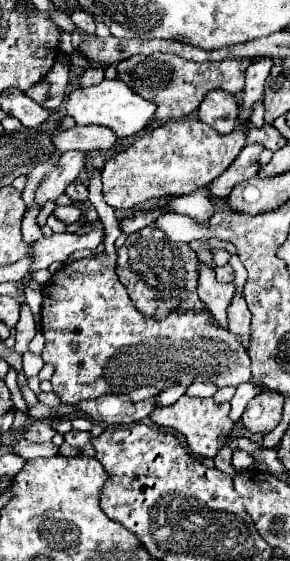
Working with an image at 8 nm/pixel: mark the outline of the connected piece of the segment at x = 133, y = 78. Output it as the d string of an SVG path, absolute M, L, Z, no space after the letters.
M153 54L153 56L131 56L117 64L119 78L139 96L157 106L157 120L181 120L185 114L191 114L199 108L209 90L225 90L229 94L243 92L245 68L249 60L221 60L221 62L187 62L179 56Z

